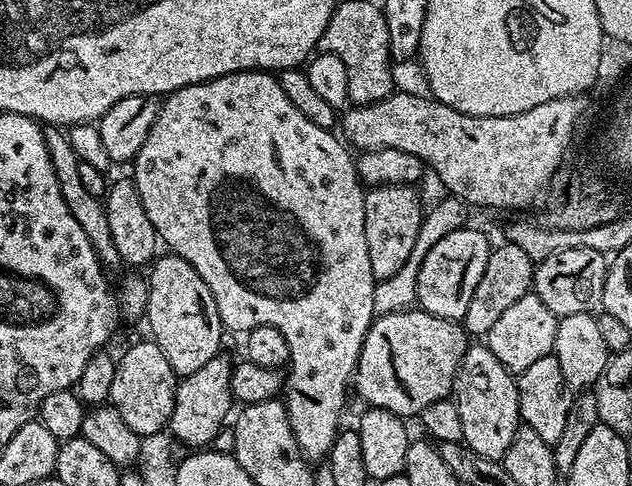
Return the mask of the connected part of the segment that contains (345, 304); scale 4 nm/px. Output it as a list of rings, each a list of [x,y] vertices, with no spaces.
[[[261,70],[235,71],[205,83],[186,85],[167,96],[160,103],[160,113],[130,167],[130,178],[136,184],[138,197],[142,197],[142,209],[146,209],[146,217],[150,217],[150,225],[154,225],[159,242],[163,246],[165,243],[168,246],[165,248],[171,254],[181,255],[196,270],[198,277],[206,281],[216,302],[221,324],[227,330],[229,327],[241,333],[253,331],[256,327],[273,327],[282,333],[282,337],[286,337],[290,345],[288,363],[292,372],[287,372],[282,402],[288,409],[294,441],[298,441],[298,449],[309,461],[323,460],[338,434],[344,398],[348,391],[350,395],[350,384],[356,373],[356,363],[360,360],[360,350],[374,318],[374,291],[378,282],[370,269],[370,249],[366,249],[366,191],[356,173],[356,159],[351,155],[353,152],[332,134],[329,128],[306,121],[306,117],[302,117],[302,113],[290,105],[290,97],[282,93],[282,85],[275,74]]]

